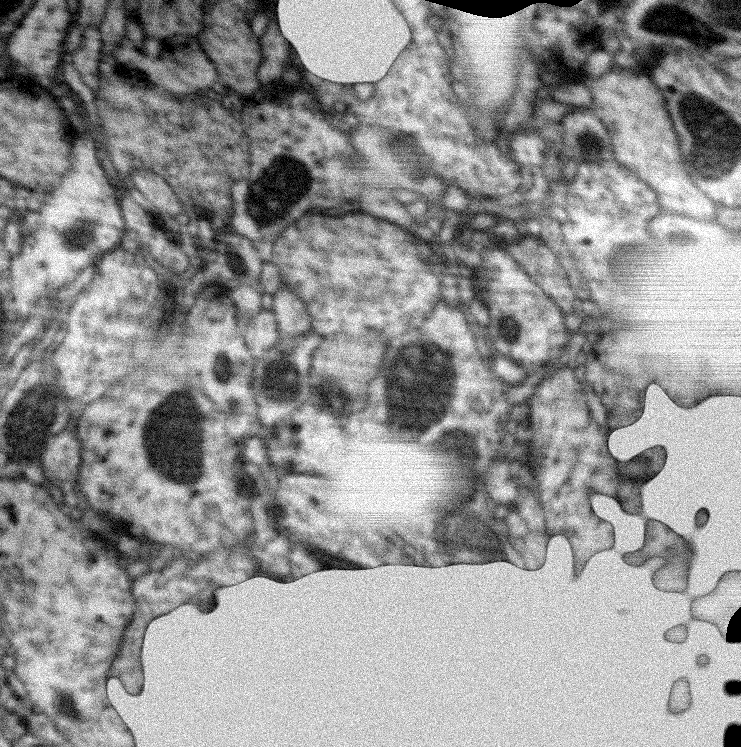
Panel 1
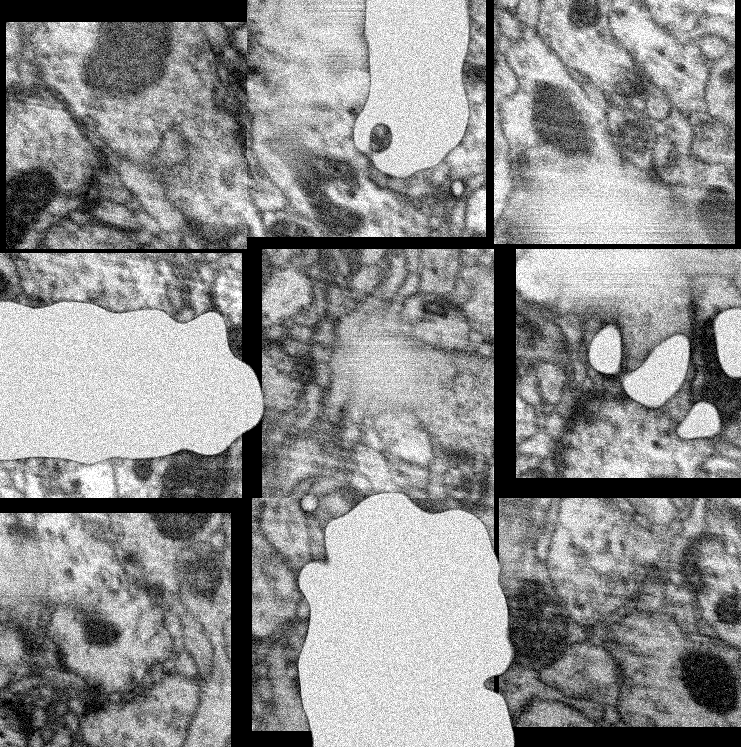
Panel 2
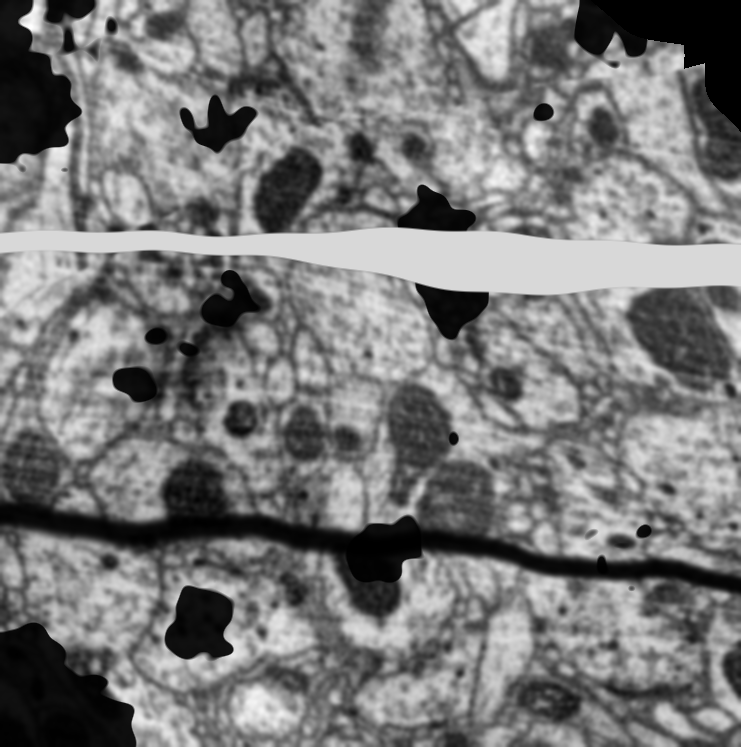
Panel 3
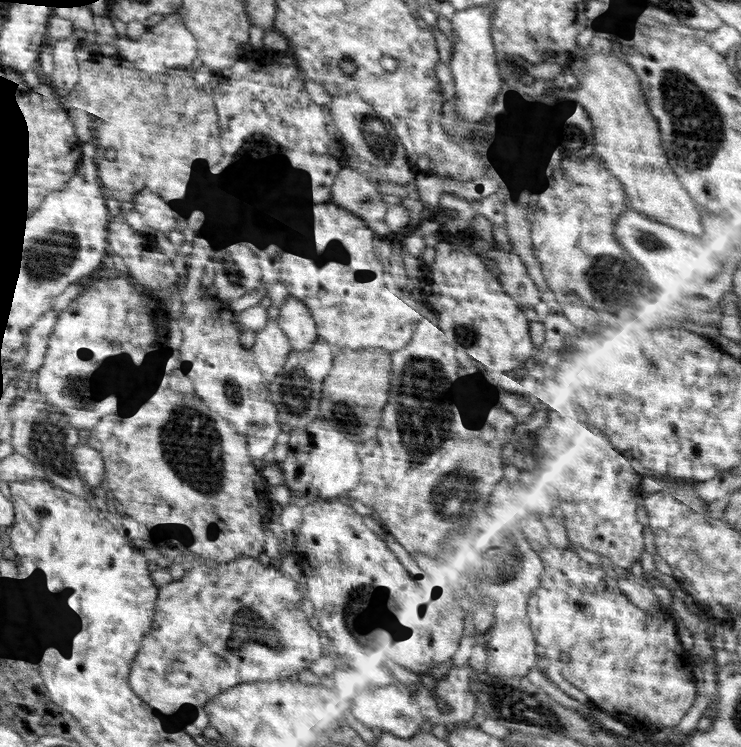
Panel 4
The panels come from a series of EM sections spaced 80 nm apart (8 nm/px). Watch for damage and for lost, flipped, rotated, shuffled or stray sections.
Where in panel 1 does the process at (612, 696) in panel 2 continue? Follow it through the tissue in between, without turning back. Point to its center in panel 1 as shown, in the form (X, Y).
(62, 459)

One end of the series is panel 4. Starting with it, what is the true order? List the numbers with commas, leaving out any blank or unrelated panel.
4, 1, 3, 2

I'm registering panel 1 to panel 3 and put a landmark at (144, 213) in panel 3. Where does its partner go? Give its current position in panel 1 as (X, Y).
(170, 201)

